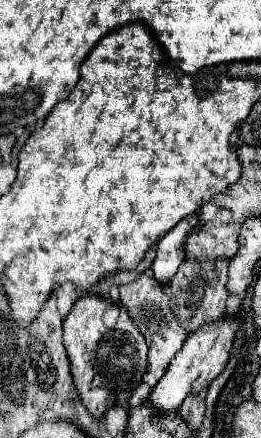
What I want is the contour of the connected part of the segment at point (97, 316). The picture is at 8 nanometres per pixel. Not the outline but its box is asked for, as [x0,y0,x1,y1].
[63,294,147,418]

